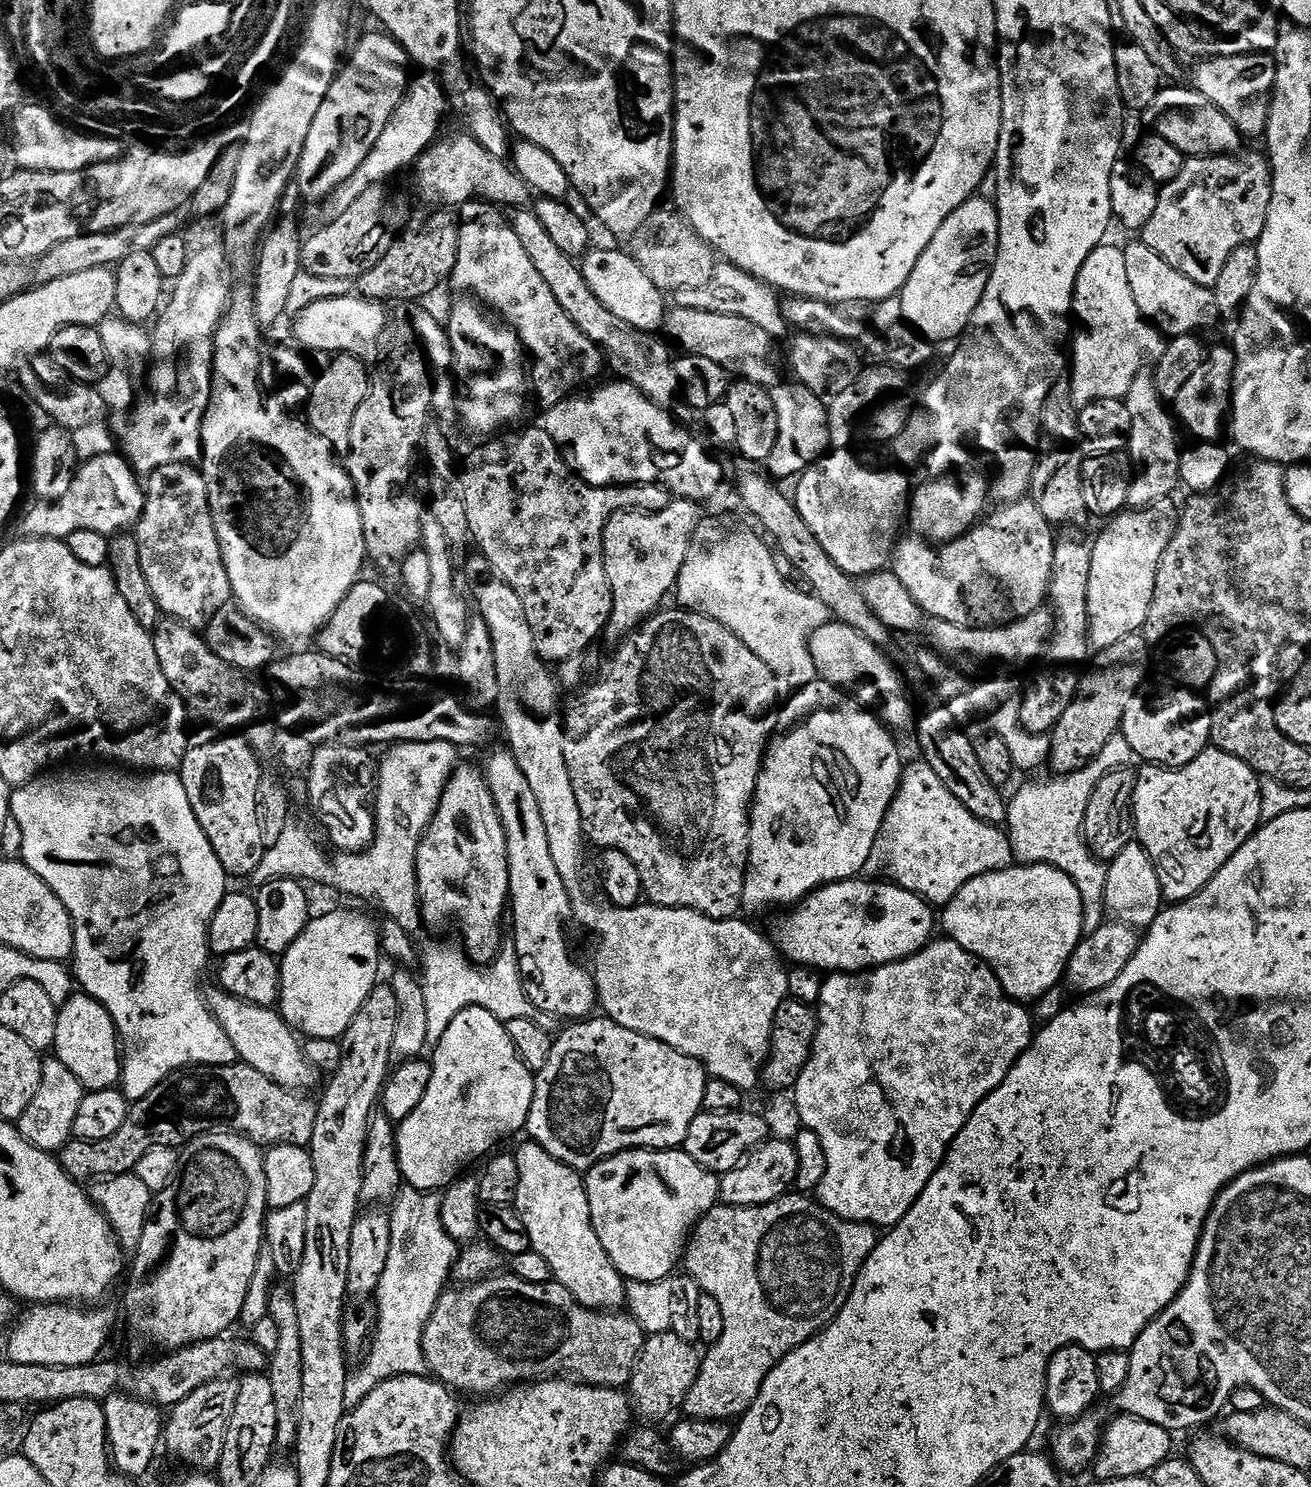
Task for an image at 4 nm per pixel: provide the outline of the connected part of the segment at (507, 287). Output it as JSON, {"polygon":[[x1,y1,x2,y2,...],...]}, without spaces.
{"polygon":[[483,202,463,205,458,212,458,225,457,258,450,284,453,284,460,294,467,294,479,300,519,334,520,343,524,345,525,353,530,357,531,387,532,384,536,387,536,392,542,399,555,402,579,389,583,380,592,380,600,371,605,371,604,353,597,344,590,342,590,338,586,338,586,334,582,334,582,330,578,330,578,326,574,326,566,310,558,306,558,298,550,294,550,286,546,286,546,282,542,282,542,274,534,270,522,242,518,242,514,230,508,224,507,215,497,205]]}

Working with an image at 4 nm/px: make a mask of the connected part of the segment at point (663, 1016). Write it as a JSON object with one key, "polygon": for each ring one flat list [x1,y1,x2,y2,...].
{"polygon":[[472,554,466,562,472,596,476,599,475,611,486,622,494,644,494,666,498,670,498,698,494,712,502,736,508,739,507,751,518,762,518,770,526,774,530,790,534,790,542,822,546,822,550,854,568,891,574,920,600,935,594,979,603,1015,618,1022,618,1026,626,1026,626,1030,634,1030,658,1042,666,1042,666,1046,674,1046,674,1050,697,1060,709,1077,730,1082,741,1090,749,1090,756,1083,759,1085,764,1061,768,1059,778,1006,789,999,788,968,775,943,741,918,715,920,689,908,663,908,651,902,635,908,614,908,607,902,599,904,584,896,584,888,580,885,580,855,584,852,586,837,578,798,574,798,574,786,570,772,566,770,562,720,559,715,552,716,556,712,557,681,553,673,552,676,548,673,549,665,536,653,534,634,530,634,530,622,526,622,526,610,522,610,518,594,514,594,514,590,510,590,510,586,493,572,486,557]]}

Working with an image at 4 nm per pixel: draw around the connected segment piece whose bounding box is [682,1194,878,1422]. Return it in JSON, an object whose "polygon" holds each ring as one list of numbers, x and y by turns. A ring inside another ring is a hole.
{"polygon":[[808,1194,779,1196,774,1202,766,1202,762,1206,730,1206,720,1202,717,1203,716,1207,710,1209,697,1222,692,1230,692,1235,688,1238,682,1257,682,1268,685,1268,692,1275,691,1283,699,1288,703,1295,718,1301,723,1319,722,1338,718,1338,718,1342,705,1351,708,1353,703,1353,698,1378,694,1382,694,1386,690,1386,690,1390,684,1399,683,1415,693,1420,725,1422,732,1422,743,1416,748,1411,748,1407,754,1402,754,1398,758,1398,758,1390,762,1390,762,1382,766,1382,770,1370,774,1370,774,1366,778,1366,778,1362,782,1358,786,1358,786,1354,790,1354,795,1348,802,1346,808,1340,813,1340,821,1328,826,1327,840,1313,840,1307,846,1302,848,1293,852,1291,853,1280,862,1270,866,1258,870,1258,870,1254,876,1249,877,1239,878,1232,873,1225,855,1224,853,1220,843,1220,838,1214,826,1210],[780,1288,792,1288,792,1292,796,1297,780,1296]]}

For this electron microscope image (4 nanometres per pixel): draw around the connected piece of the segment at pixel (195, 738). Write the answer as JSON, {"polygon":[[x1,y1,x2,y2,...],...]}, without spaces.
{"polygon":[[204,726,199,730,201,732,193,731,189,735,186,752,178,769,178,774,186,786,186,798,190,798,190,806,198,818,198,826,202,826,218,862,222,862,224,871,232,878,236,878,236,876,251,877,262,862,266,851,257,825,257,808,254,803,262,775,262,768,256,761,257,753,245,737,244,740,240,737,243,735,221,734,211,726]]}

